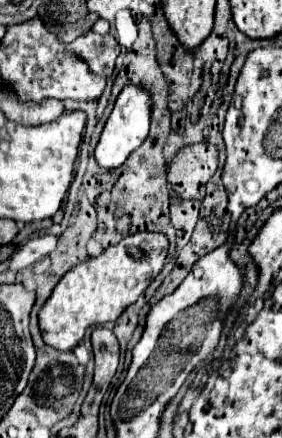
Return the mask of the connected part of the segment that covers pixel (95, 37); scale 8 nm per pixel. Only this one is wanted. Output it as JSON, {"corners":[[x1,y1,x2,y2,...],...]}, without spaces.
{"corners":[[88,31,86,35,68,43,66,53,78,55,80,59,84,59,84,63,88,63,92,73,110,77,114,71,114,61,120,53,120,45,110,33,98,35,98,33]]}

